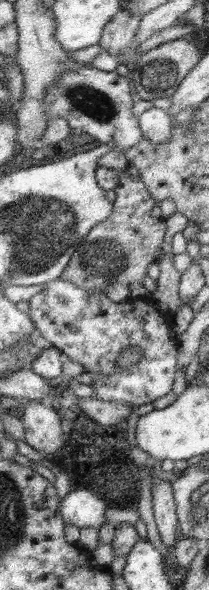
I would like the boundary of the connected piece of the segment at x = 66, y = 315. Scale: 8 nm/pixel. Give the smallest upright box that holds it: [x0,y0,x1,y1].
[28,279,180,410]

